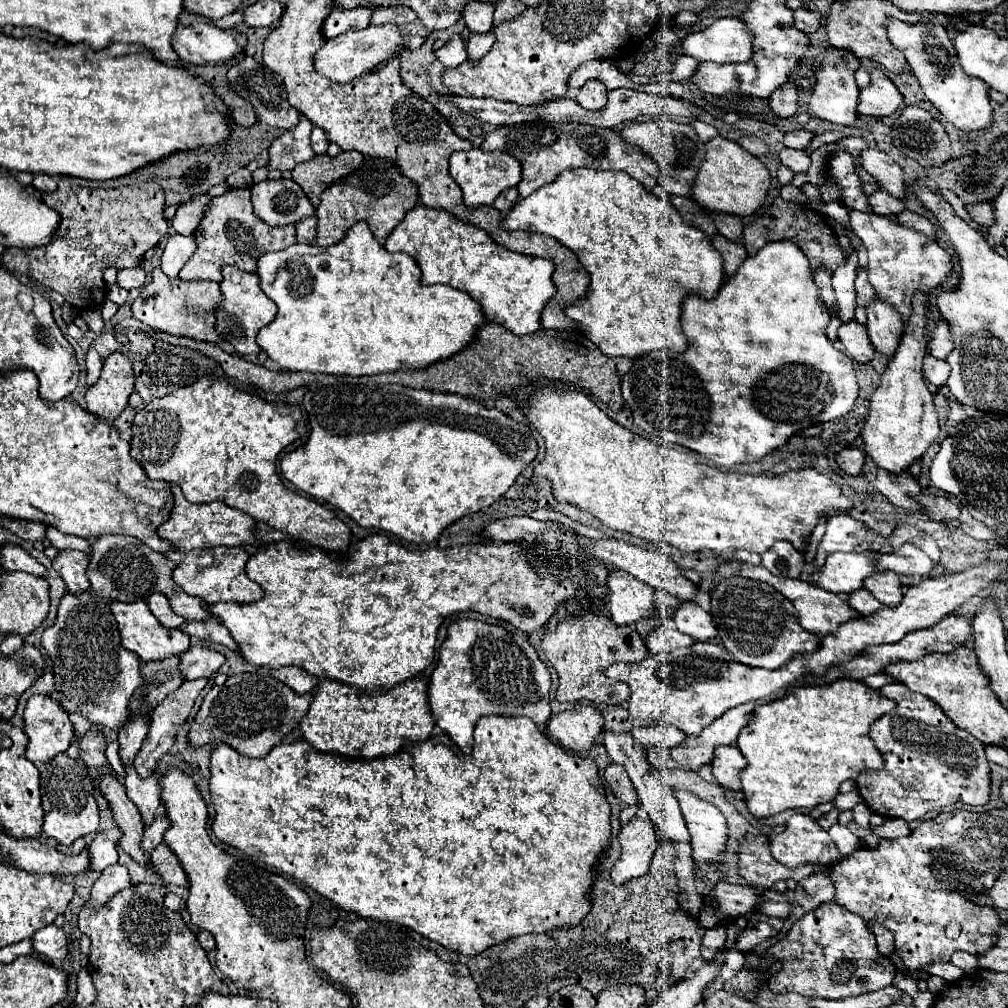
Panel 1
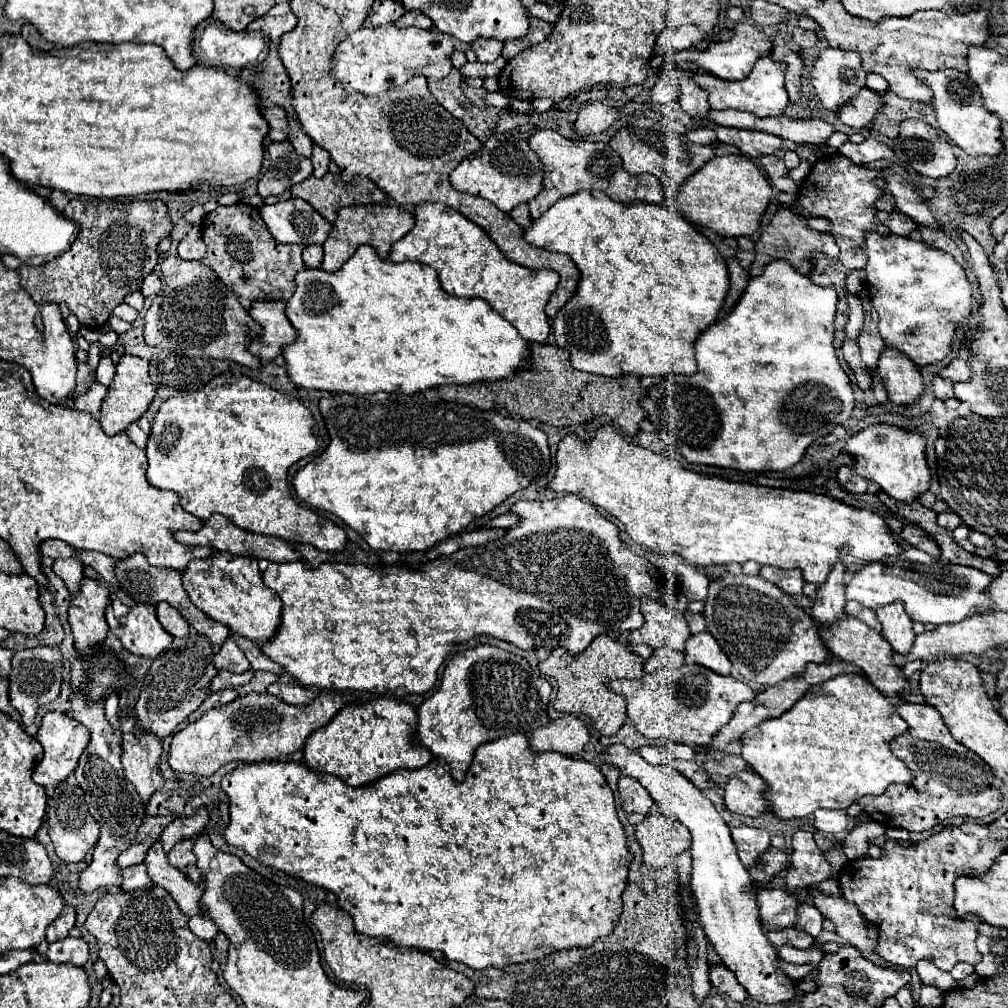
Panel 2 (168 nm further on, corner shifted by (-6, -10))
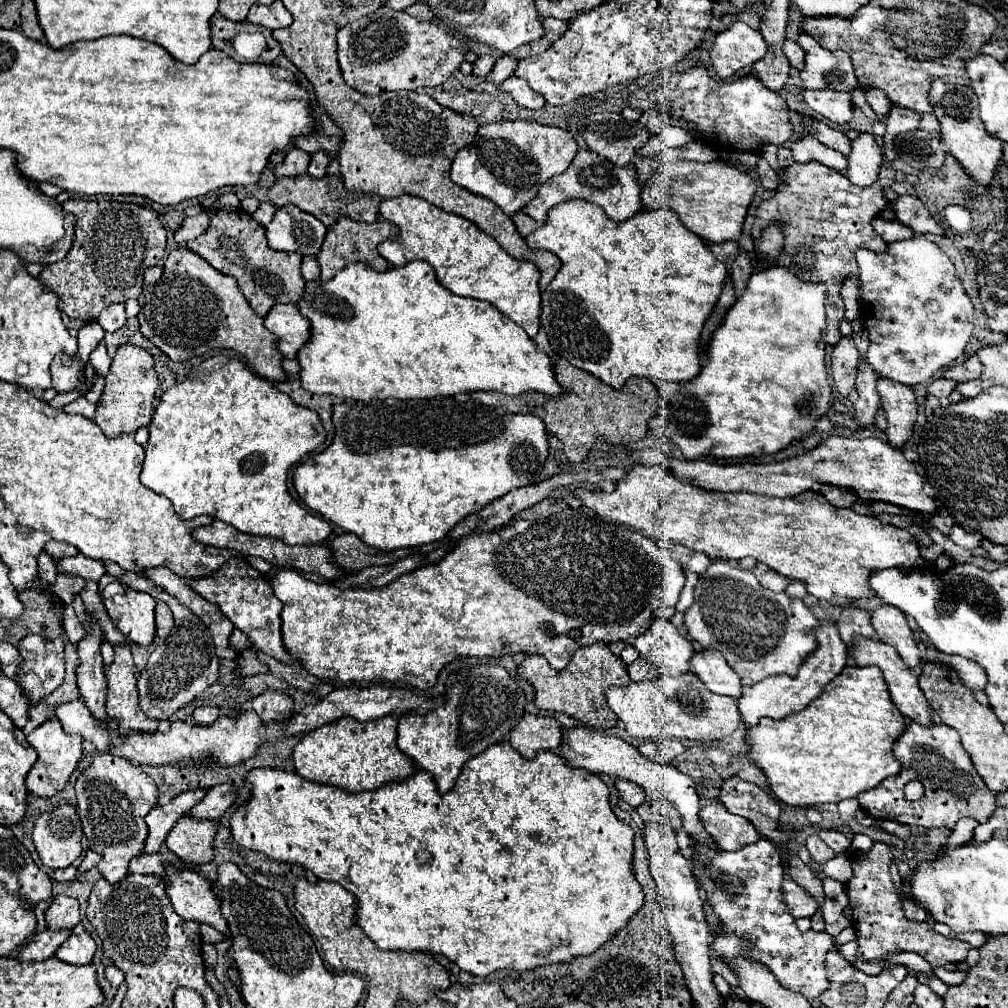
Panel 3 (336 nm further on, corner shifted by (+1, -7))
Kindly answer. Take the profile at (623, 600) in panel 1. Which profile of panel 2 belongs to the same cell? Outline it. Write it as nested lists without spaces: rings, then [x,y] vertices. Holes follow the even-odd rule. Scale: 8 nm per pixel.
[[[642,598],[642,616],[642,628],[628,632],[630,644],[648,644],[652,648],[668,646],[684,652],[684,642],[690,638],[690,630],[682,612],[676,612],[660,600]]]

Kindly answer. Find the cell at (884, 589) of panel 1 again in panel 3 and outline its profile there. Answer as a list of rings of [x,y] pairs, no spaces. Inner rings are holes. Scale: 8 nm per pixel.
[[[879,605],[871,613],[873,629],[877,631],[879,641],[897,649],[909,669],[917,667],[923,661],[923,651],[913,639],[913,631],[907,625],[905,615],[891,605]]]

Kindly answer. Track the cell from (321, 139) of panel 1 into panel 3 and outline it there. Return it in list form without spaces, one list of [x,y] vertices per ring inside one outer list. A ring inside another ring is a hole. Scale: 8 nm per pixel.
[[[317,151],[313,157],[311,157],[311,163],[309,163],[309,175],[311,177],[325,177],[327,175],[327,165],[329,165],[329,155],[323,153],[323,151]]]

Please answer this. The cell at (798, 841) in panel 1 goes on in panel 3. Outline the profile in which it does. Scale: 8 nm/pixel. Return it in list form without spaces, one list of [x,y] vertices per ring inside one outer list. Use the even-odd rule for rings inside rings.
[[[759,839],[759,843],[745,845],[733,853],[719,849],[711,859],[695,855],[693,865],[697,885],[705,891],[705,901],[713,907],[723,927],[723,937],[717,935],[711,941],[711,957],[715,961],[733,957],[759,961],[783,987],[809,997],[809,1001],[815,1001],[829,989],[825,955],[833,947],[856,940],[856,932],[853,927],[847,927],[840,935],[831,937],[827,933],[801,933],[795,927],[795,919],[781,894],[784,874],[781,853],[769,839]]]

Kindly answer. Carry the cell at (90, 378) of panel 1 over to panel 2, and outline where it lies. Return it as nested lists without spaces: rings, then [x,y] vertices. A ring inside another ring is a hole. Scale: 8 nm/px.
[[[94,380],[94,384],[88,388],[88,392],[84,392],[82,396],[78,396],[74,400],[74,408],[80,410],[80,412],[96,414],[100,410],[100,404],[102,404],[106,394],[108,394],[108,388],[102,386],[98,380]]]

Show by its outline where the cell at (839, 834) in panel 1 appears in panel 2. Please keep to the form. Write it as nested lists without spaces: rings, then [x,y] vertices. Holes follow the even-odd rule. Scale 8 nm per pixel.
[[[816,810],[814,826],[830,834],[846,834],[846,826],[848,826],[846,810]]]

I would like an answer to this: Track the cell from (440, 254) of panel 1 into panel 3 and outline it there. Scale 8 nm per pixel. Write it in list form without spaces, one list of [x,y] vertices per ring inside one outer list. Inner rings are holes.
[[[403,195],[381,201],[379,215],[399,229],[395,239],[391,237],[379,245],[379,255],[383,259],[387,259],[395,267],[401,267],[415,259],[423,259],[433,265],[437,279],[449,291],[461,297],[487,301],[503,315],[513,319],[517,325],[521,325],[529,337],[537,335],[541,313],[541,273],[533,263],[513,259],[493,237],[483,233],[475,223],[455,217],[453,213],[445,213],[443,209],[427,203],[421,197]]]

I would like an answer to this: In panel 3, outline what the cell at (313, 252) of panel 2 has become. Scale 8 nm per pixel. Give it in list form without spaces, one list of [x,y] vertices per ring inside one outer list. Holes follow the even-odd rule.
[[[307,257],[307,259],[303,259],[301,275],[303,275],[303,279],[305,279],[305,281],[315,281],[315,279],[319,279],[321,269],[319,269],[319,265],[317,265],[317,259],[315,259],[315,257]]]

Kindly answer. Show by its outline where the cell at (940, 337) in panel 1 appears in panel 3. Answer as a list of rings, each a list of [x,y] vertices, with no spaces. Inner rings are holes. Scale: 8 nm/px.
[[[973,355],[973,357],[969,357],[965,363],[961,363],[961,365],[953,365],[951,369],[947,369],[943,375],[949,377],[949,379],[955,379],[957,383],[963,383],[963,381],[977,379],[977,377],[981,375],[981,369],[983,369],[981,361]]]

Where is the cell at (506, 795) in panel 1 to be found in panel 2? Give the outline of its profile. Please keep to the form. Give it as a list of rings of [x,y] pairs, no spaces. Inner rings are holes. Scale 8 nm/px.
[[[516,732],[516,734],[510,734],[506,738],[498,738],[498,740],[492,740],[492,742],[486,742],[482,746],[478,746],[476,754],[474,754],[474,760],[470,764],[470,770],[466,774],[466,780],[458,782],[452,778],[450,774],[450,766],[442,760],[442,758],[432,758],[432,762],[428,766],[422,766],[422,768],[416,768],[416,770],[394,770],[392,774],[388,776],[382,776],[378,778],[376,782],[370,782],[366,786],[348,786],[346,782],[342,782],[340,778],[332,776],[332,774],[324,774],[324,772],[316,772],[312,768],[308,768],[306,764],[300,764],[300,762],[256,762],[256,764],[242,764],[238,768],[234,768],[232,772],[224,774],[222,778],[222,792],[228,796],[228,802],[230,802],[230,824],[224,832],[224,840],[230,844],[230,846],[236,846],[236,848],[242,848],[244,852],[248,852],[252,858],[256,858],[258,862],[266,864],[266,866],[272,866],[276,870],[282,870],[286,872],[288,876],[294,876],[294,878],[300,878],[312,886],[318,886],[318,888],[324,888],[332,894],[336,894],[338,898],[338,904],[342,910],[346,910],[352,920],[354,920],[354,926],[358,928],[358,932],[366,934],[366,936],[380,936],[380,938],[390,938],[394,944],[398,946],[410,946],[410,948],[418,948],[418,950],[440,950],[448,960],[456,960],[456,962],[464,962],[468,964],[470,968],[474,970],[482,970],[482,968],[504,968],[508,964],[518,964],[518,962],[528,962],[528,960],[536,960],[536,958],[542,958],[546,954],[552,954],[554,950],[560,950],[560,948],[586,948],[590,946],[596,938],[600,936],[606,936],[612,932],[614,928],[614,922],[618,920],[618,914],[620,914],[620,908],[622,908],[622,890],[626,886],[626,876],[628,876],[628,868],[630,868],[630,862],[632,862],[632,854],[628,852],[628,844],[626,844],[626,834],[624,834],[624,828],[620,828],[620,820],[616,816],[616,806],[614,806],[614,794],[612,790],[608,788],[608,784],[604,782],[604,774],[600,772],[600,768],[592,762],[586,762],[586,760],[574,760],[574,758],[568,758],[560,752],[540,752],[540,754],[534,754],[530,750],[530,742],[528,742],[528,736],[522,734],[522,732]]]

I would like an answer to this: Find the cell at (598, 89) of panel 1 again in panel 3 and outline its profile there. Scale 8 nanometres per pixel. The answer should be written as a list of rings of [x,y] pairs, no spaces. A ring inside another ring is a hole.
[[[499,121],[499,123],[487,123],[479,127],[475,139],[457,151],[453,165],[451,165],[451,179],[453,183],[465,187],[471,193],[477,193],[481,197],[491,199],[497,203],[505,215],[515,215],[525,209],[525,205],[535,199],[539,187],[547,183],[553,175],[563,173],[573,157],[577,153],[577,141],[571,137],[569,131],[559,129],[559,127],[547,127],[531,121]]]

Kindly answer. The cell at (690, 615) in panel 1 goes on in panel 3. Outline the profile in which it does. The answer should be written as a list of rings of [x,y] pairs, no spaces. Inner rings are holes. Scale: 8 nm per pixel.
[[[717,651],[695,653],[691,659],[691,669],[711,693],[741,697],[741,677],[727,665],[723,657],[717,655]]]

